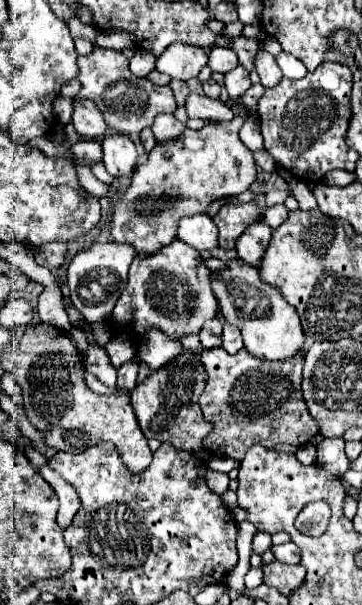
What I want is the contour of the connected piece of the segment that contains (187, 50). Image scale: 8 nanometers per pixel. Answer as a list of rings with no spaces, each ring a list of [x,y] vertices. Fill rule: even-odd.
[[[170,44],[156,62],[156,70],[170,78],[190,80],[206,66],[208,54],[204,48],[190,44]]]

